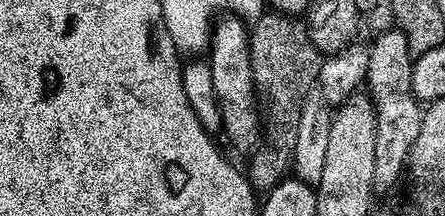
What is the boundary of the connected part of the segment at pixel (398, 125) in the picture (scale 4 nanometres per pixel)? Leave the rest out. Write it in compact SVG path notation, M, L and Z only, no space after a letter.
M400 30L382 31L373 36L374 43L369 44L370 56L368 57L368 69L364 80L365 90L374 101L376 113L376 173L374 174L374 186L379 192L390 191L398 178L403 178L404 168L410 158L410 146L420 137L420 125L424 114L423 104L415 97L412 89L412 69L414 59L408 49L408 37Z

